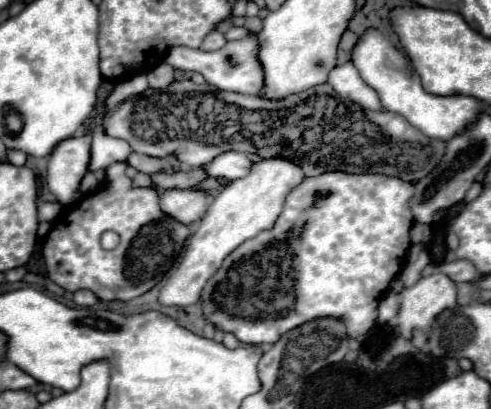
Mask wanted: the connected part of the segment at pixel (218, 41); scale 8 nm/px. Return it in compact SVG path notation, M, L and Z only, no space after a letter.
M214 30L214 32L210 32L210 34L206 36L206 40L202 42L202 46L200 46L200 48L208 52L208 50L220 50L224 44L226 44L224 34L220 34L220 32L216 32L216 30Z

